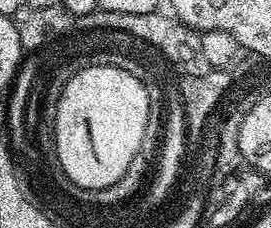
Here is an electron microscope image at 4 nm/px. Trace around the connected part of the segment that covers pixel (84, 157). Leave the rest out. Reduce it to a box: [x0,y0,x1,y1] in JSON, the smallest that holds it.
[53,67,147,190]

